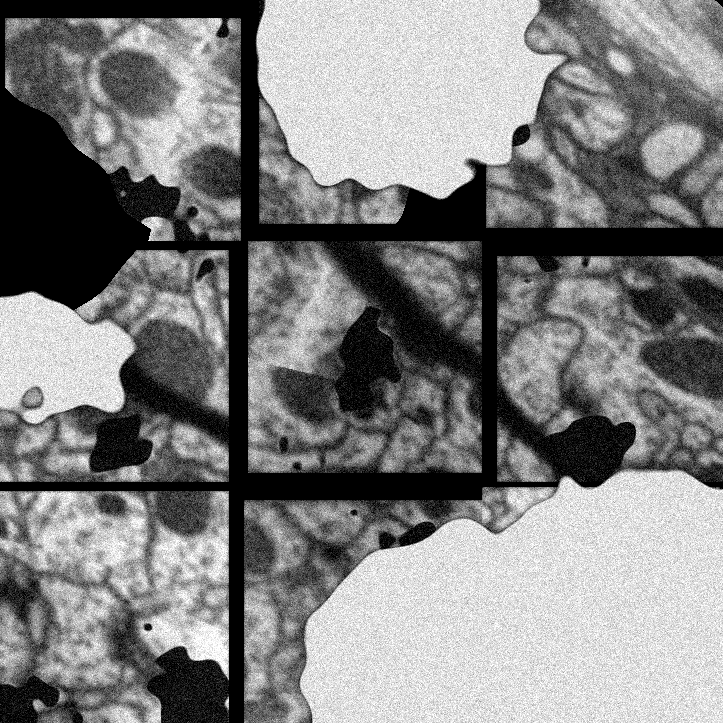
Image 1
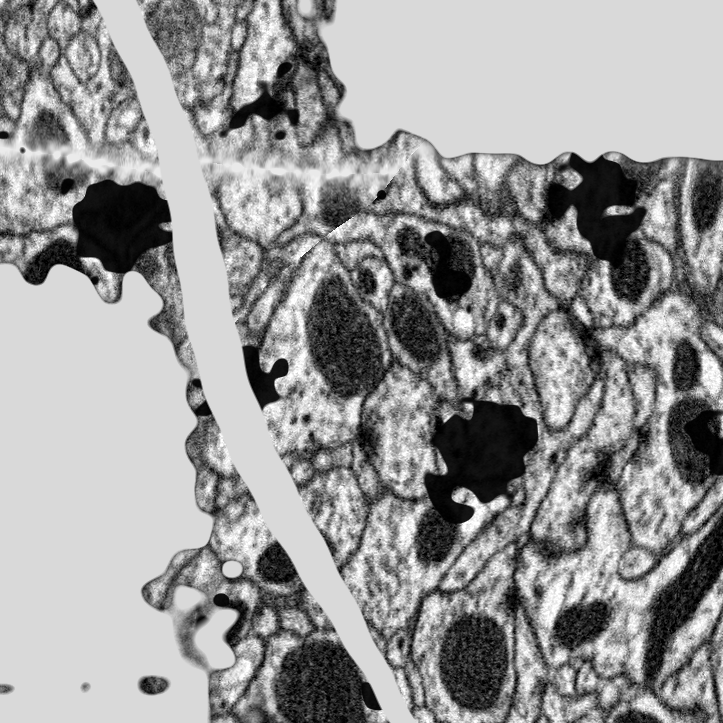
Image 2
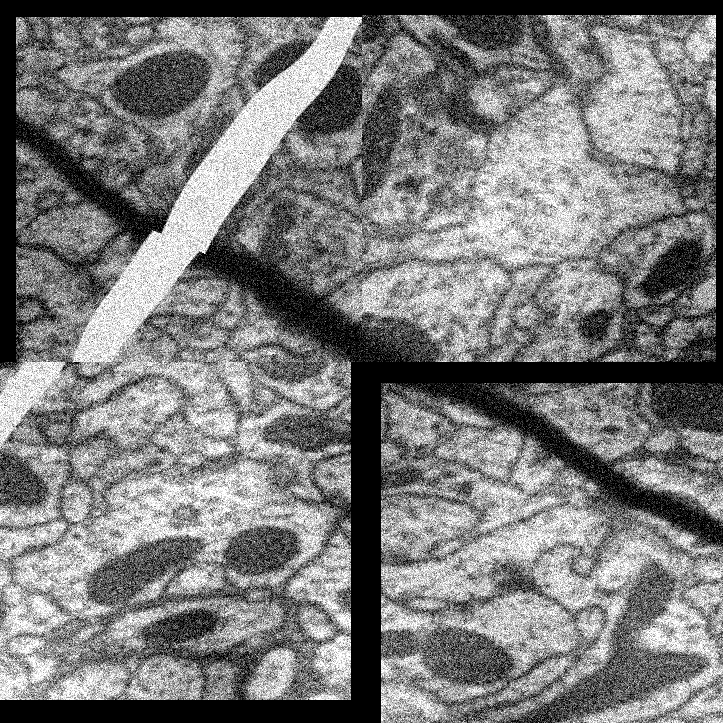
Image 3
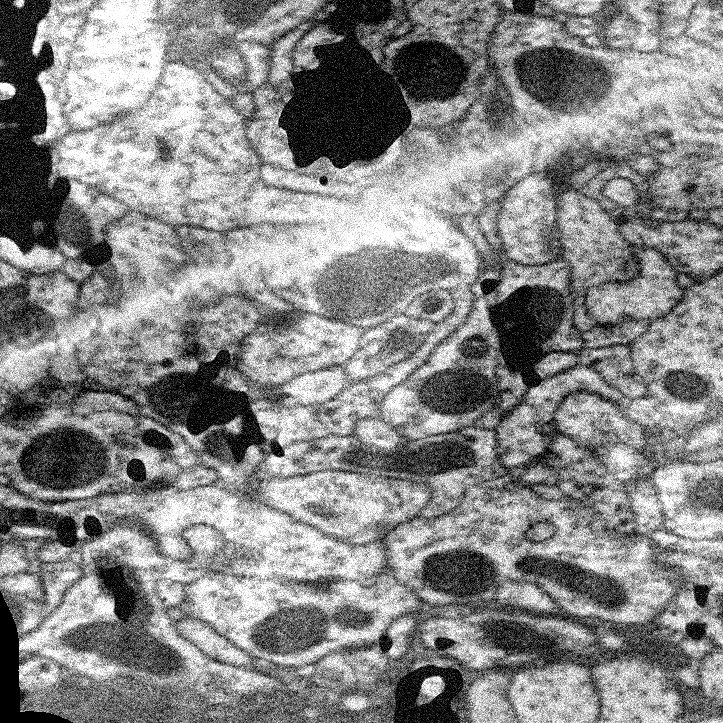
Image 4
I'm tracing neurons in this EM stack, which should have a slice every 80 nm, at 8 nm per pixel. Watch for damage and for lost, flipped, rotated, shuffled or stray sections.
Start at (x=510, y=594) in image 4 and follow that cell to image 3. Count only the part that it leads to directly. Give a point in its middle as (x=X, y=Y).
(x=198, y=579)

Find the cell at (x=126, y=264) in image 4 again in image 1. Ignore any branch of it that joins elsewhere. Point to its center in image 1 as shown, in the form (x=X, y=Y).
(x=199, y=539)

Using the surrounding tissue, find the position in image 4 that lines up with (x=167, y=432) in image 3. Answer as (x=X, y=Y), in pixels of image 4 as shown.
(x=559, y=451)

